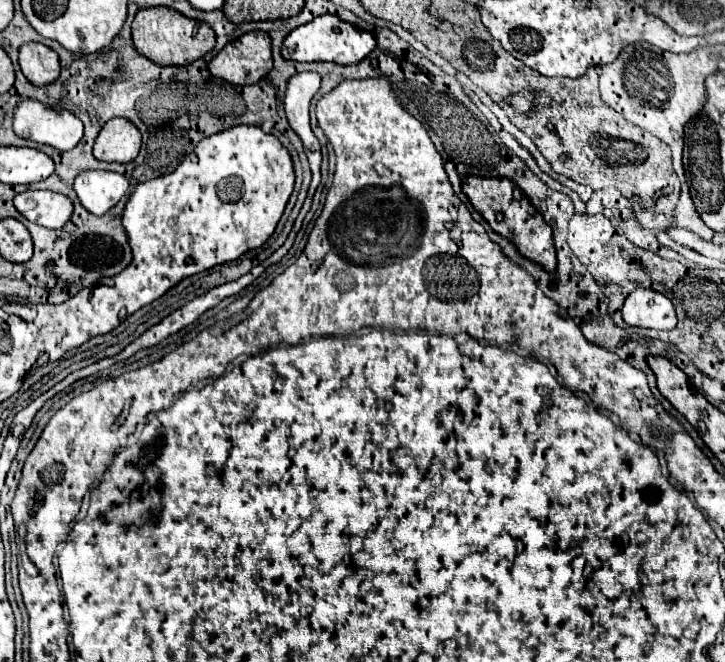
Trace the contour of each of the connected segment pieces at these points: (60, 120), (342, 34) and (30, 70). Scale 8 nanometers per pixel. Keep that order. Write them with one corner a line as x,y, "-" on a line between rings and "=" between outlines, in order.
22,97
14,109
14,131
24,139
44,143
44,145
56,147
60,151
70,151
80,143
84,127
82,127
82,121
74,113
70,113
62,107
50,107
38,99
=
322,15
316,17
312,23
300,25
294,31
290,31
282,45
282,57
292,61
334,61
340,65
352,65
362,61
374,47
376,47
374,33
358,29
336,15
=
24,43
18,49
18,63
22,73
34,85
48,85
60,75
60,59
56,51
42,43

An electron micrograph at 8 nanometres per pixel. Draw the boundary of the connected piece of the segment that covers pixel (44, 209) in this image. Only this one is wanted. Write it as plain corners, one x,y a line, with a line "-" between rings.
24,191
14,199
14,207
28,221
46,229
62,229
74,213
74,203
54,191

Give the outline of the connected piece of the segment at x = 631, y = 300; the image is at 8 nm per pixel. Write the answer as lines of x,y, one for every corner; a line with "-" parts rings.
636,287
624,301
622,317
632,327
648,329
674,329
676,311
672,301
652,289

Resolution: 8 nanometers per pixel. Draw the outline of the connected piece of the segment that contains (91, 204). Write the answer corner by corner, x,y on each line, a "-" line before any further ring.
90,169
82,171
74,179
74,191
78,199
94,215
102,215
110,207
114,207
120,201
120,197
128,191
128,187
130,183
126,181
126,177
116,171

